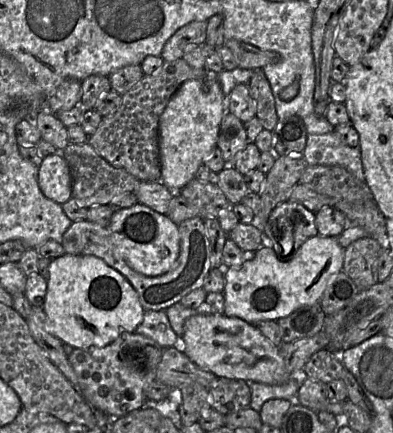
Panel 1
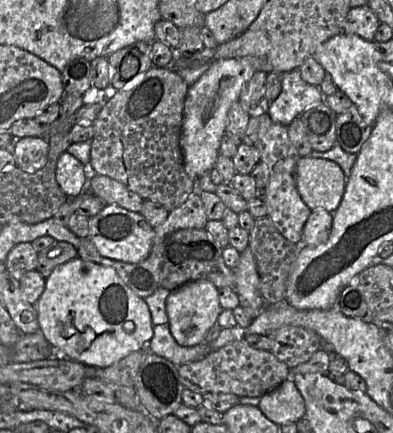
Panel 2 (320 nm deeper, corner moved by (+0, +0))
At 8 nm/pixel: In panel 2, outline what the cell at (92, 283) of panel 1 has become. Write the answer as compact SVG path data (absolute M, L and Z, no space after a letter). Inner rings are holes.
M80 257L53 270L35 306L39 329L50 345L56 348L55 356L51 358L69 358L91 368L106 368L132 352L145 349L153 336L154 325L145 300L122 281L114 268Z

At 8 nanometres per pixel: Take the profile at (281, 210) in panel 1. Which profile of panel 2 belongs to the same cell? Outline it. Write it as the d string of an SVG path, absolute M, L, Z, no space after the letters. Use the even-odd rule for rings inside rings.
M272 123L253 145L259 150L261 161L269 169L269 180L265 187L267 216L287 240L295 244L301 243L304 225L312 210L302 200L296 186L295 169L300 155L289 139L287 126Z

